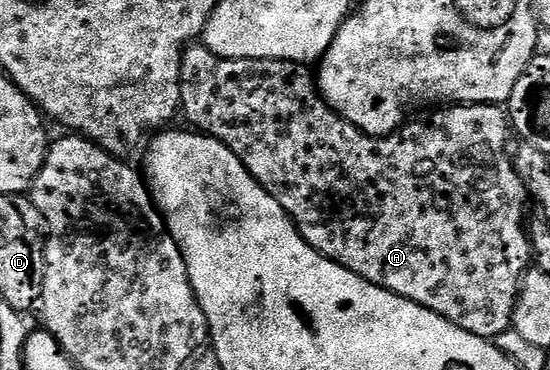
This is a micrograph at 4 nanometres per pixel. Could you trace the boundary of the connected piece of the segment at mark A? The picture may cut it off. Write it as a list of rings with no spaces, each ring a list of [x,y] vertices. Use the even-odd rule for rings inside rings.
[[[191,44],[191,45],[189,45],[189,46],[187,46],[187,47],[186,47],[186,49],[185,49],[185,50],[183,50],[183,51],[182,51],[182,67],[181,67],[181,68],[180,68],[180,84],[181,84],[181,85],[182,85],[182,105],[181,105],[181,107],[180,107],[180,110],[181,110],[181,113],[182,113],[182,114],[183,114],[183,115],[184,115],[184,114],[185,114],[185,113],[186,113],[186,118],[187,118],[187,120],[188,120],[188,121],[190,121],[190,122],[191,122],[191,123],[190,123],[190,122],[187,122],[187,123],[189,123],[189,125],[190,125],[190,126],[191,126],[191,127],[194,127],[194,128],[197,128],[197,129],[198,129],[198,130],[199,130],[199,131],[201,131],[201,133],[203,133],[203,134],[208,134],[208,135],[210,135],[210,137],[211,137],[211,138],[217,138],[217,139],[218,139],[218,141],[219,141],[219,142],[222,142],[222,143],[224,143],[224,145],[226,145],[226,146],[227,146],[227,148],[228,148],[228,149],[229,149],[229,150],[231,150],[231,152],[233,152],[233,153],[234,153],[234,155],[235,155],[235,156],[237,156],[237,158],[238,158],[238,159],[240,159],[240,160],[241,160],[241,162],[242,162],[242,163],[243,163],[243,164],[244,164],[244,168],[248,168],[248,172],[249,172],[249,173],[250,173],[250,174],[251,174],[251,176],[253,176],[253,178],[255,178],[255,180],[256,180],[256,181],[257,181],[257,182],[259,182],[259,184],[260,184],[260,185],[262,185],[262,186],[263,186],[263,188],[264,188],[264,189],[266,189],[266,190],[267,190],[267,191],[268,191],[268,193],[269,193],[269,194],[270,194],[270,195],[271,195],[271,196],[272,196],[272,197],[273,197],[273,198],[274,198],[274,199],[275,199],[275,200],[277,200],[277,201],[278,201],[278,203],[279,203],[279,204],[281,204],[281,205],[282,205],[282,207],[283,207],[283,208],[284,208],[284,212],[288,212],[288,216],[289,216],[289,217],[290,217],[290,219],[291,219],[291,220],[292,220],[292,221],[294,221],[294,227],[295,227],[295,228],[297,228],[297,229],[298,229],[298,231],[300,231],[300,233],[301,233],[301,234],[302,234],[302,235],[303,235],[303,236],[304,236],[304,240],[305,240],[305,241],[306,241],[306,242],[307,242],[307,244],[308,244],[308,245],[310,245],[310,246],[311,246],[311,247],[312,247],[312,248],[316,248],[316,252],[320,252],[320,253],[321,253],[321,254],[323,254],[323,255],[324,255],[324,256],[325,256],[325,257],[326,257],[326,258],[327,258],[327,259],[328,259],[328,260],[332,260],[332,261],[333,261],[333,262],[335,262],[335,263],[336,263],[336,264],[340,264],[340,265],[341,265],[341,266],[343,266],[343,267],[344,267],[344,268],[348,268],[348,272],[356,272],[356,273],[357,273],[357,274],[359,274],[359,276],[361,276],[361,277],[362,277],[362,278],[363,278],[363,279],[364,279],[364,280],[368,280],[368,281],[369,281],[369,282],[371,282],[371,283],[372,283],[372,284],[376,284],[376,285],[377,285],[377,286],[379,286],[379,287],[380,287],[380,288],[384,288],[384,289],[385,289],[385,290],[387,290],[387,291],[388,291],[388,292],[392,292],[392,293],[393,293],[393,294],[395,294],[395,295],[396,295],[396,296],[400,296],[400,297],[401,297],[401,298],[407,298],[407,299],[408,299],[408,300],[412,300],[412,301],[413,301],[413,302],[414,302],[414,303],[415,303],[415,304],[417,304],[417,305],[418,305],[418,306],[423,306],[423,307],[424,307],[424,308],[428,308],[428,309],[429,309],[429,310],[431,310],[431,311],[432,311],[432,312],[436,312],[436,313],[437,313],[437,314],[438,314],[438,315],[440,315],[440,317],[441,317],[441,318],[446,318],[446,319],[447,319],[447,320],[448,320],[448,321],[449,321],[449,322],[451,322],[451,323],[452,323],[452,324],[456,324],[456,325],[457,325],[457,326],[459,326],[459,327],[460,327],[460,328],[461,328],[461,330],[463,330],[463,331],[464,331],[464,332],[472,332],[472,336],[480,336],[480,337],[481,337],[481,338],[485,338],[485,339],[487,339],[487,340],[498,340],[498,337],[500,337],[500,336],[501,336],[501,334],[502,334],[502,333],[504,333],[504,332],[505,332],[505,330],[507,330],[507,331],[509,331],[509,330],[510,330],[510,329],[511,329],[511,327],[513,327],[513,325],[514,325],[514,309],[515,309],[515,308],[516,308],[516,304],[517,304],[517,303],[518,303],[518,295],[519,295],[519,294],[521,294],[521,292],[522,292],[522,280],[523,280],[523,278],[525,278],[525,276],[526,276],[526,271],[527,271],[527,270],[529,270],[529,269],[531,269],[531,266],[532,266],[532,251],[531,251],[531,249],[530,249],[530,239],[529,239],[529,237],[528,237],[528,234],[527,234],[527,231],[526,231],[526,230],[525,230],[525,229],[524,229],[524,222],[523,222],[523,226],[522,226],[522,213],[524,213],[524,212],[525,212],[525,210],[526,210],[526,202],[527,202],[527,206],[528,206],[528,195],[527,195],[527,192],[526,192],[526,185],[525,185],[525,184],[524,184],[524,180],[520,180],[520,176],[519,176],[519,175],[518,175],[518,173],[517,173],[517,172],[516,172],[516,168],[515,168],[515,167],[514,167],[514,160],[513,160],[513,157],[512,157],[512,145],[511,145],[511,146],[510,146],[510,138],[511,138],[511,139],[512,139],[512,127],[511,127],[511,125],[510,125],[510,116],[509,116],[509,113],[507,113],[507,111],[506,111],[506,110],[505,110],[505,109],[503,109],[503,107],[502,107],[502,106],[501,106],[501,105],[498,105],[498,104],[450,104],[450,105],[447,105],[447,106],[446,106],[446,107],[445,107],[445,108],[438,108],[438,109],[435,109],[435,110],[438,110],[438,111],[436,111],[436,112],[435,112],[435,114],[434,114],[434,115],[432,115],[432,116],[431,116],[431,118],[426,118],[426,119],[424,119],[424,120],[423,120],[423,122],[413,122],[413,120],[410,120],[410,121],[407,121],[407,122],[406,122],[406,123],[405,123],[405,124],[403,124],[403,125],[402,125],[402,127],[400,127],[400,129],[398,129],[398,130],[396,130],[396,131],[394,131],[394,133],[392,133],[392,134],[388,134],[388,135],[386,135],[386,137],[384,137],[384,138],[373,138],[373,137],[372,137],[372,136],[371,136],[371,134],[366,134],[366,133],[364,133],[364,132],[363,132],[363,130],[361,130],[361,129],[360,129],[360,128],[356,128],[356,124],[352,124],[352,123],[351,123],[351,122],[349,122],[349,121],[348,121],[348,120],[344,120],[344,119],[343,119],[343,118],[342,118],[342,117],[340,117],[340,115],[339,115],[339,114],[337,114],[337,113],[336,113],[336,112],[335,112],[335,110],[331,110],[331,109],[330,109],[330,105],[328,105],[328,103],[326,103],[326,101],[325,101],[325,100],[324,100],[324,99],[323,99],[323,98],[322,98],[322,91],[321,91],[321,90],[319,90],[319,89],[318,89],[318,84],[317,84],[317,81],[316,81],[316,74],[315,74],[315,71],[314,71],[314,70],[313,70],[313,69],[311,69],[311,67],[310,67],[310,66],[309,66],[309,65],[306,65],[306,64],[303,64],[303,63],[300,63],[300,62],[289,62],[289,61],[288,61],[288,60],[284,60],[284,59],[283,59],[283,58],[221,58],[221,57],[220,57],[220,56],[219,56],[219,55],[218,55],[218,54],[213,54],[213,53],[212,53],[212,52],[211,52],[211,50],[209,50],[209,48],[207,48],[207,47],[206,47],[206,45],[205,45],[205,44]]]

